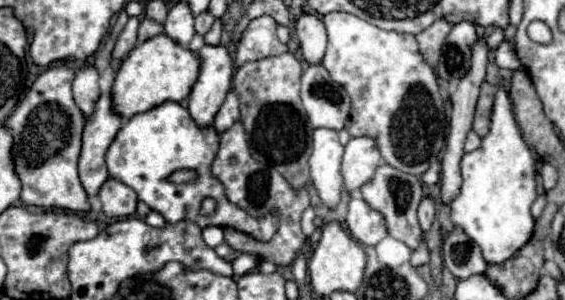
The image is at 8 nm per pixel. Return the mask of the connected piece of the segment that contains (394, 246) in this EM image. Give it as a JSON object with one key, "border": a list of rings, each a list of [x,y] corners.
{"border":[[[389,233],[378,245],[362,245],[362,249],[364,249],[364,247],[374,247],[378,261],[384,263],[384,265],[390,267],[390,269],[398,269],[400,265],[410,263],[412,252],[406,252],[399,241],[392,238]]]}

